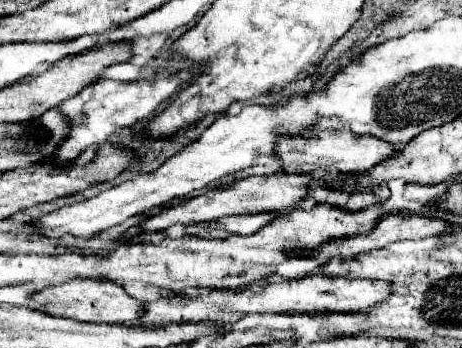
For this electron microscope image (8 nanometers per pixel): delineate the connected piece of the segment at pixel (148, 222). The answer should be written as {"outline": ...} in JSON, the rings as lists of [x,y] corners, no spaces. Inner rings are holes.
{"outline":[[[269,175],[269,177],[247,177],[241,181],[233,181],[227,187],[211,189],[207,195],[199,195],[195,199],[183,201],[173,207],[165,207],[159,215],[147,217],[141,225],[127,229],[127,233],[161,233],[173,225],[191,225],[191,223],[205,223],[205,221],[217,221],[219,217],[227,215],[249,215],[249,213],[263,213],[263,211],[275,211],[275,213],[289,213],[289,207],[297,203],[307,193],[311,177],[301,175]]]}

